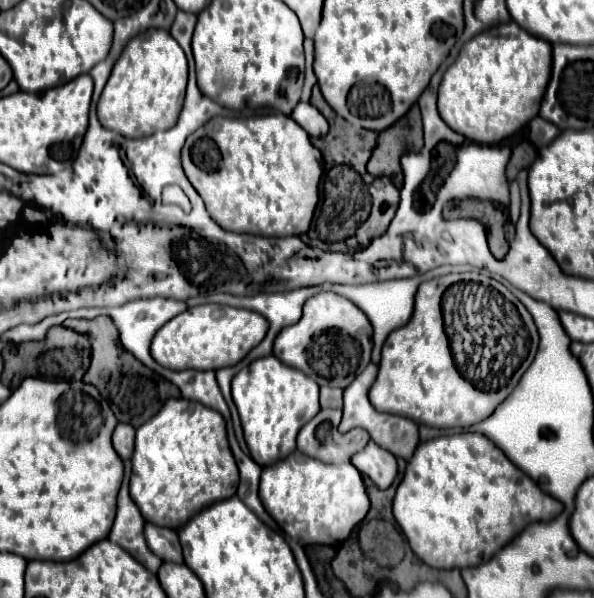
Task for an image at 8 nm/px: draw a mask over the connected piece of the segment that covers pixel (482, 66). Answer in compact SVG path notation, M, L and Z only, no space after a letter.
M516 23L504 27L492 27L488 33L476 35L464 45L456 63L446 71L440 91L438 91L438 111L440 117L460 135L472 143L496 145L506 137L514 135L528 121L538 117L542 97L546 93L552 71L552 45L522 31Z

